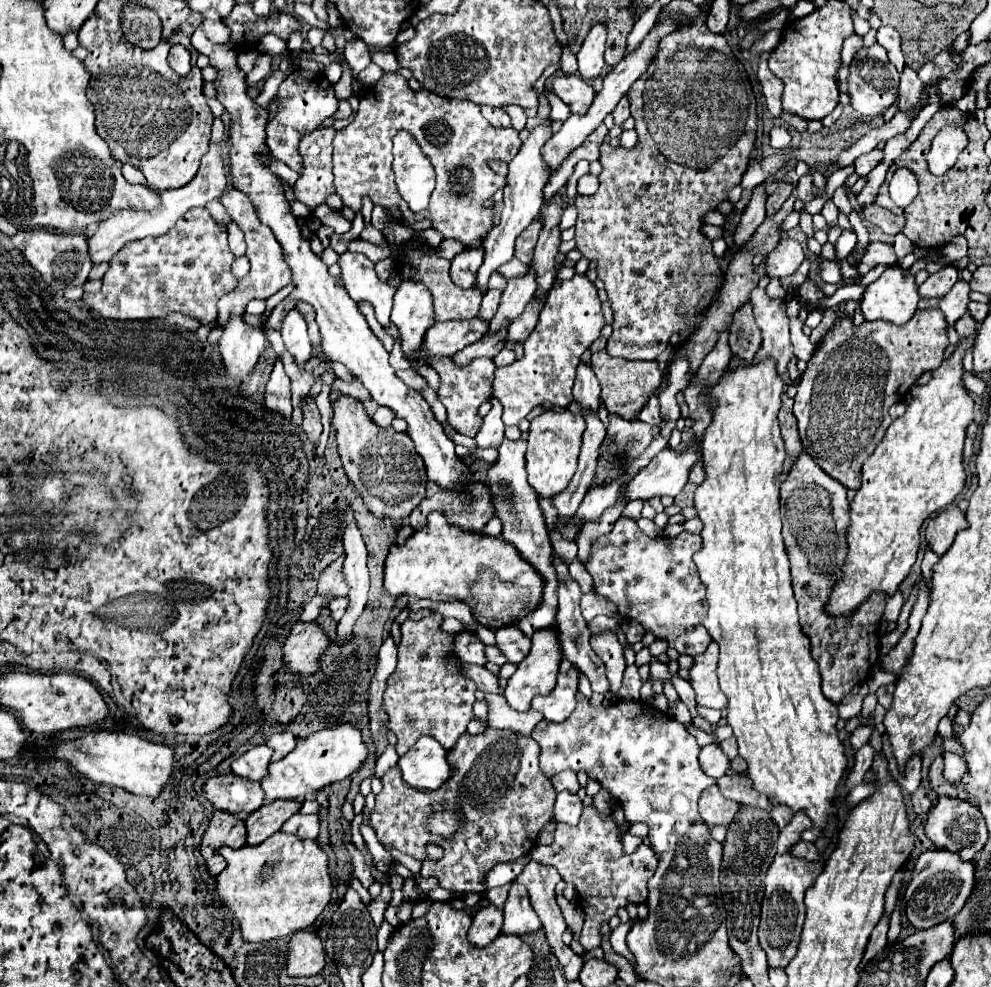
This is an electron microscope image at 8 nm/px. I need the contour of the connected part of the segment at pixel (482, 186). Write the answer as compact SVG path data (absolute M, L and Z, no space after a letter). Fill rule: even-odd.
M383 73L381 81L371 87L371 91L365 91L363 97L359 97L359 109L353 117L353 121L343 127L341 131L335 133L333 139L333 175L335 175L335 189L337 195L341 197L343 205L353 209L355 213L361 211L361 203L365 197L369 197L375 205L381 205L383 209L393 209L399 207L403 219L407 221L407 227L417 221L431 221L433 229L443 233L445 239L455 239L463 243L465 247L477 249L481 247L485 235L493 229L493 209L485 207L485 203L493 197L497 189L505 185L505 179L495 175L489 167L489 161L501 159L501 161L511 161L515 153L521 147L519 133L509 127L509 129L497 129L489 125L489 121L481 115L479 105L463 99L449 99L449 97L439 97L435 93L427 93L425 89L413 91L407 83L405 77L397 73ZM397 131L409 131L415 141L419 143L421 151L429 157L435 173L437 173L437 183L431 193L429 207L421 213L411 213L407 203L401 199L395 187L395 177L391 171L391 141Z

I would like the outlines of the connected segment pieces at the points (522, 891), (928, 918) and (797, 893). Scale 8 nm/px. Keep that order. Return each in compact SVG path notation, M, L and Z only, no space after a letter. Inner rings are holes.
M513 881L511 885L509 899L503 907L503 913L505 913L505 921L501 927L501 935L521 937L521 935L537 933L543 927L537 913L531 909L527 887L519 885L517 881Z
M949 849L923 851L911 869L911 881L905 889L905 915L915 929L929 929L937 923L955 917L955 913L959 913L959 909L963 909L963 905L971 897L973 889L975 889L973 861L963 861L959 853ZM961 891L963 897L959 897Z
M791 853L775 855L773 863L765 875L765 897L761 903L761 925L759 925L759 943L767 953L769 967L785 967L799 945L799 935L803 931L805 921L805 905L803 895L807 887L813 885L815 877L823 871L823 865L817 861L797 859Z

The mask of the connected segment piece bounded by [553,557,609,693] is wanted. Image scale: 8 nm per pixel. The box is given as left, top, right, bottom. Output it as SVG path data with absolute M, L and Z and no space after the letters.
M553 559L555 561L555 569L557 569L557 577L559 577L559 641L561 641L561 649L563 649L563 655L567 659L571 659L591 681L591 687L595 693L607 693L609 691L609 683L607 683L607 677L605 677L605 665L603 661L597 657L597 653L591 649L590 637L591 632L588 627L587 621L583 619L581 615L581 607L579 607L579 601L581 601L581 589L577 585L577 581L571 579L569 571L567 571L567 565L561 561L561 559Z

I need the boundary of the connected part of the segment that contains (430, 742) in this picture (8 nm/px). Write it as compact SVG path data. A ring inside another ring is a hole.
M421 737L401 759L403 781L415 789L437 789L451 777L447 751L433 739Z

